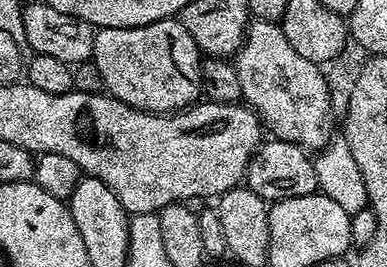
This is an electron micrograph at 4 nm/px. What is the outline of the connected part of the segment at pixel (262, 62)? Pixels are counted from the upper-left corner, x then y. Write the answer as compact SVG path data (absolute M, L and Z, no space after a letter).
M253 19L245 29L245 39L237 50L235 66L239 73L242 100L256 111L272 138L294 143L310 153L320 151L334 138L333 95L329 92L329 83L325 80L324 73L321 72L324 70L318 64L307 61L307 57L301 56L287 42L281 26L262 19Z

